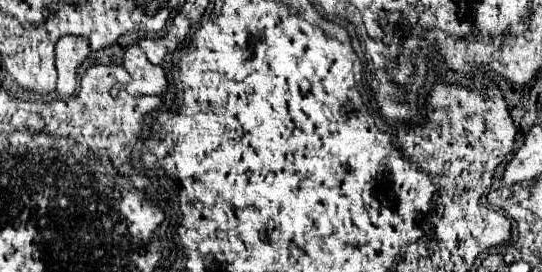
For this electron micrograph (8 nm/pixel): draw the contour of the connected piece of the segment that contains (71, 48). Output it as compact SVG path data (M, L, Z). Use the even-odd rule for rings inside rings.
M66 35L56 43L56 69L58 69L58 93L72 97L76 93L76 69L90 55L88 39Z

